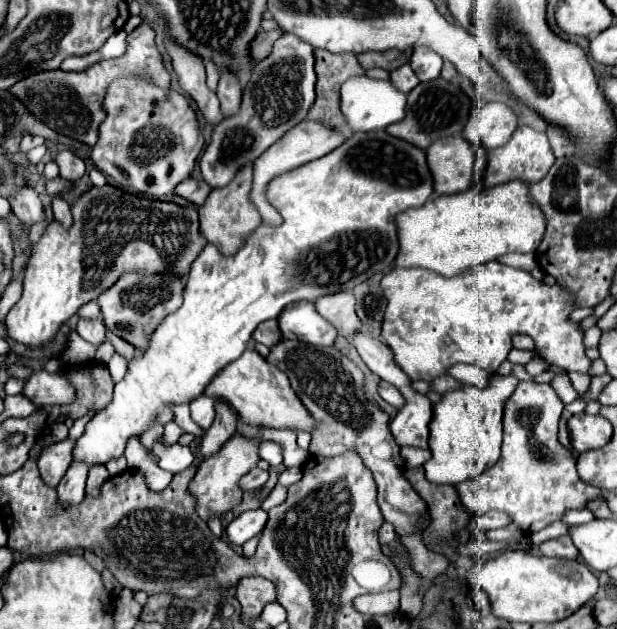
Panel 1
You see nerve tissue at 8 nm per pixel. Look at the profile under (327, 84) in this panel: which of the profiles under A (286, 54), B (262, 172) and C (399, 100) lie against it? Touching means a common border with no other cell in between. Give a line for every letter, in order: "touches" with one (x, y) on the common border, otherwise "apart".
A: touches (315, 82)
B: touches (328, 126)
C: touches (339, 101)

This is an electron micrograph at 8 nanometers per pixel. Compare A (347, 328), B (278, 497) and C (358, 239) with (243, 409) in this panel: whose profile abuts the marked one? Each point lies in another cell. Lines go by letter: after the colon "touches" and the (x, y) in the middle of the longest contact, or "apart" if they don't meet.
A: apart
B: apart
C: touches (223, 367)

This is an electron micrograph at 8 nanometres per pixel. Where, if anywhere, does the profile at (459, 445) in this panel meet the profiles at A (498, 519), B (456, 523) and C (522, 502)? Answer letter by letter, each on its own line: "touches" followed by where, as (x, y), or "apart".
A: apart
B: touches (433, 482)
C: touches (501, 442)

